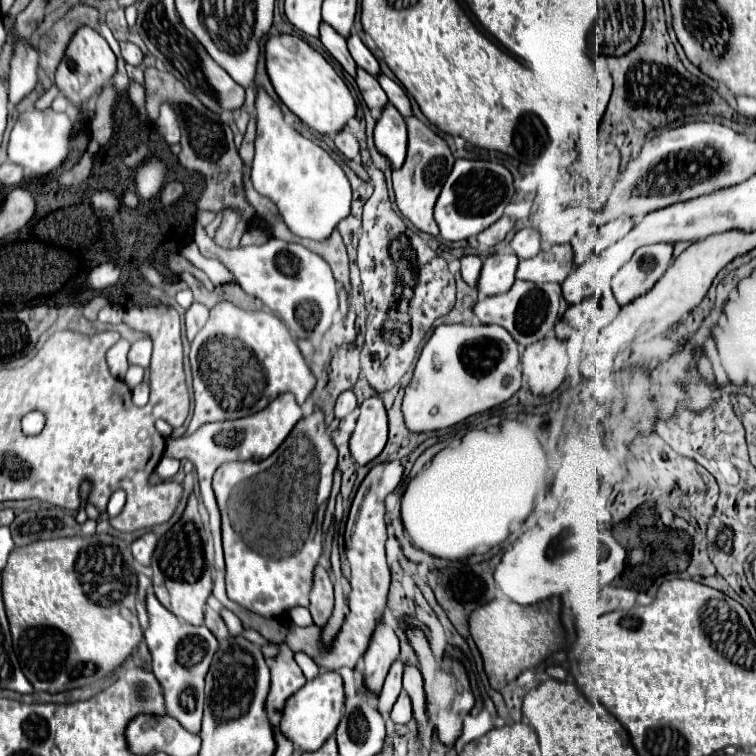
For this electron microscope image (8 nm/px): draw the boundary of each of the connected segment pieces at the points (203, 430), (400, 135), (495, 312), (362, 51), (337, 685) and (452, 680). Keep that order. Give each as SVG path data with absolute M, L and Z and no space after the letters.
M281 394L277 396L277 400L273 400L273 404L269 404L263 412L257 412L253 416L241 418L241 420L227 420L227 422L213 422L213 424L205 424L201 426L197 432L193 432L187 438L171 438L165 444L165 452L163 456L171 456L171 458L185 458L191 460L195 464L197 476L199 476L199 486L201 486L201 498L205 502L205 508L209 510L211 516L211 532L213 532L213 540L215 540L215 578L213 578L213 596L217 600L221 600L221 604L231 610L233 614L237 614L243 622L243 626L257 630L263 638L267 638L269 642L283 642L283 636L287 634L285 628L289 628L289 622L285 620L269 620L263 616L257 616L245 608L241 608L239 604L231 602L225 594L225 564L223 564L223 548L221 548L221 514L217 508L217 500L211 488L211 478L215 474L215 470L225 464L225 462L233 462L233 460L263 460L269 458L279 446L281 442L289 436L289 432L293 430L293 426L303 418L303 412L299 408L299 404L295 402L293 396L289 394Z
M391 104L377 120L373 138L379 154L389 158L393 168L401 168L407 156L407 124L405 118Z
M517 280L513 288L505 294L483 298L475 304L475 316L483 324L499 324L511 332L511 336L517 340L519 348L527 348L529 344L545 338L553 332L555 324L561 320L561 316L567 312L569 304L565 304L565 298L561 296L561 286L553 282L545 284L533 284L525 280Z
M351 34L351 36L347 38L347 46L349 46L349 52L351 52L351 56L353 56L353 60L357 62L359 68L367 70L367 72L369 72L371 76L375 76L375 78L381 74L379 62L377 62L375 56L369 52L369 48L359 40L357 34Z
M323 672L311 682L307 682L303 688L299 688L283 708L281 718L281 732L285 738L293 742L295 748L303 752L315 752L323 746L323 742L335 732L339 720L341 720L341 708L343 708L343 680L337 672Z
M411 630L407 632L409 636L409 642L411 646L415 648L417 656L419 656L419 666L421 666L421 672L423 672L423 680L425 680L425 692L427 692L427 710L429 714L435 712L437 716L433 718L435 722L435 730L437 730L437 738L447 744L447 746L453 746L459 738L461 738L461 722L463 718L469 714L469 710L473 708L473 694L471 694L471 688L469 688L469 680L467 680L467 674L465 674L465 668L459 664L459 662L451 662L449 664L449 670L451 674L445 674L445 666L441 662L441 666L435 664L433 656L431 656L431 648L429 648L429 642L425 640L423 632L419 630Z

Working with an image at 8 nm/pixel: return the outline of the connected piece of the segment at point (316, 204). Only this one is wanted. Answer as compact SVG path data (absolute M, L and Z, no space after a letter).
M265 90L257 94L257 138L251 170L253 188L273 200L293 234L311 240L325 240L349 214L351 186L341 166L315 142L285 124L283 114Z

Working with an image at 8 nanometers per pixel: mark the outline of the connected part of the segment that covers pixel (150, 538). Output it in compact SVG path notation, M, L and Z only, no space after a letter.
M147 532L147 534L139 536L137 540L133 540L131 552L133 552L135 560L137 560L139 564L143 564L143 566L149 566L151 554L153 554L153 550L155 550L155 544L157 544L157 536L151 534L151 532Z

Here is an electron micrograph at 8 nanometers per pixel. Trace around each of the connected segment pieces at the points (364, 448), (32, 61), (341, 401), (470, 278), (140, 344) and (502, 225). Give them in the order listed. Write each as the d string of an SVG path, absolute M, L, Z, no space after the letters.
M379 396L367 398L359 406L357 418L357 464L365 466L383 450L387 442L387 414Z
M29 42L17 44L15 56L9 70L9 106L17 106L37 86L37 64L39 56Z
M351 390L343 392L339 398L337 398L337 404L335 404L335 418L345 418L349 412L353 412L357 408L357 402L355 402L355 394Z
M463 256L461 258L461 276L473 288L477 288L477 278L481 274L481 264L483 264L483 260L479 256Z
M149 338L137 340L137 342L131 346L127 360L129 360L131 366L147 368L147 366L149 366L149 360L151 360L151 340L149 340Z
M503 216L503 218L497 220L493 226L489 226L485 232L481 232L481 234L477 236L477 240L479 240L481 246L491 248L491 246L499 244L501 240L505 240L505 236L513 230L513 226L515 226L515 220L509 218L509 216Z

